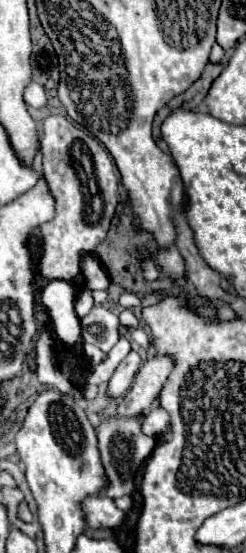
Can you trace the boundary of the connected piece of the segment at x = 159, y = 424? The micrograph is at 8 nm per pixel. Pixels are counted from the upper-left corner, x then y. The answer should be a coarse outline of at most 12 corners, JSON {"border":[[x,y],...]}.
{"border":[[163,407],[147,413],[143,433],[163,437],[169,431],[169,413]]}

